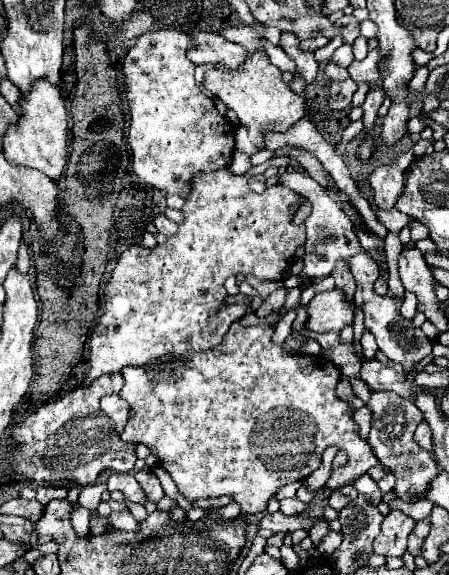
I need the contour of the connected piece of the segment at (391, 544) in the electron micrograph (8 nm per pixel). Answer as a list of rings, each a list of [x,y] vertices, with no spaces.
[[[391,509],[389,515],[383,519],[381,533],[373,541],[373,551],[379,555],[393,555],[401,557],[407,549],[407,535],[411,533],[415,521],[409,519],[403,511]]]

